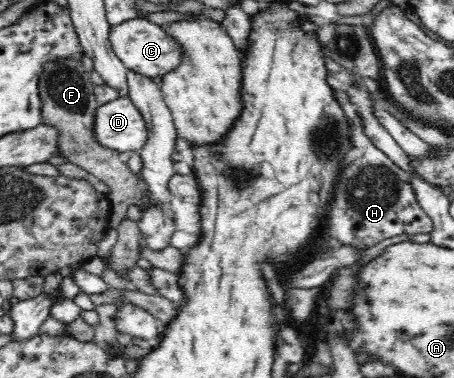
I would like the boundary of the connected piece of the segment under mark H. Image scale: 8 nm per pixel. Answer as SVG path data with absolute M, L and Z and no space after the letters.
M342 85L334 91L334 98L349 116L353 146L355 149L365 148L365 153L361 159L353 161L343 171L337 183L325 229L330 240L333 243L369 248L383 239L389 239L401 233L417 235L417 233L433 231L432 220L424 213L415 198L409 175L397 167L385 153L379 151L371 139L365 135L361 127L361 118L359 114L351 111L349 98L345 95Z

